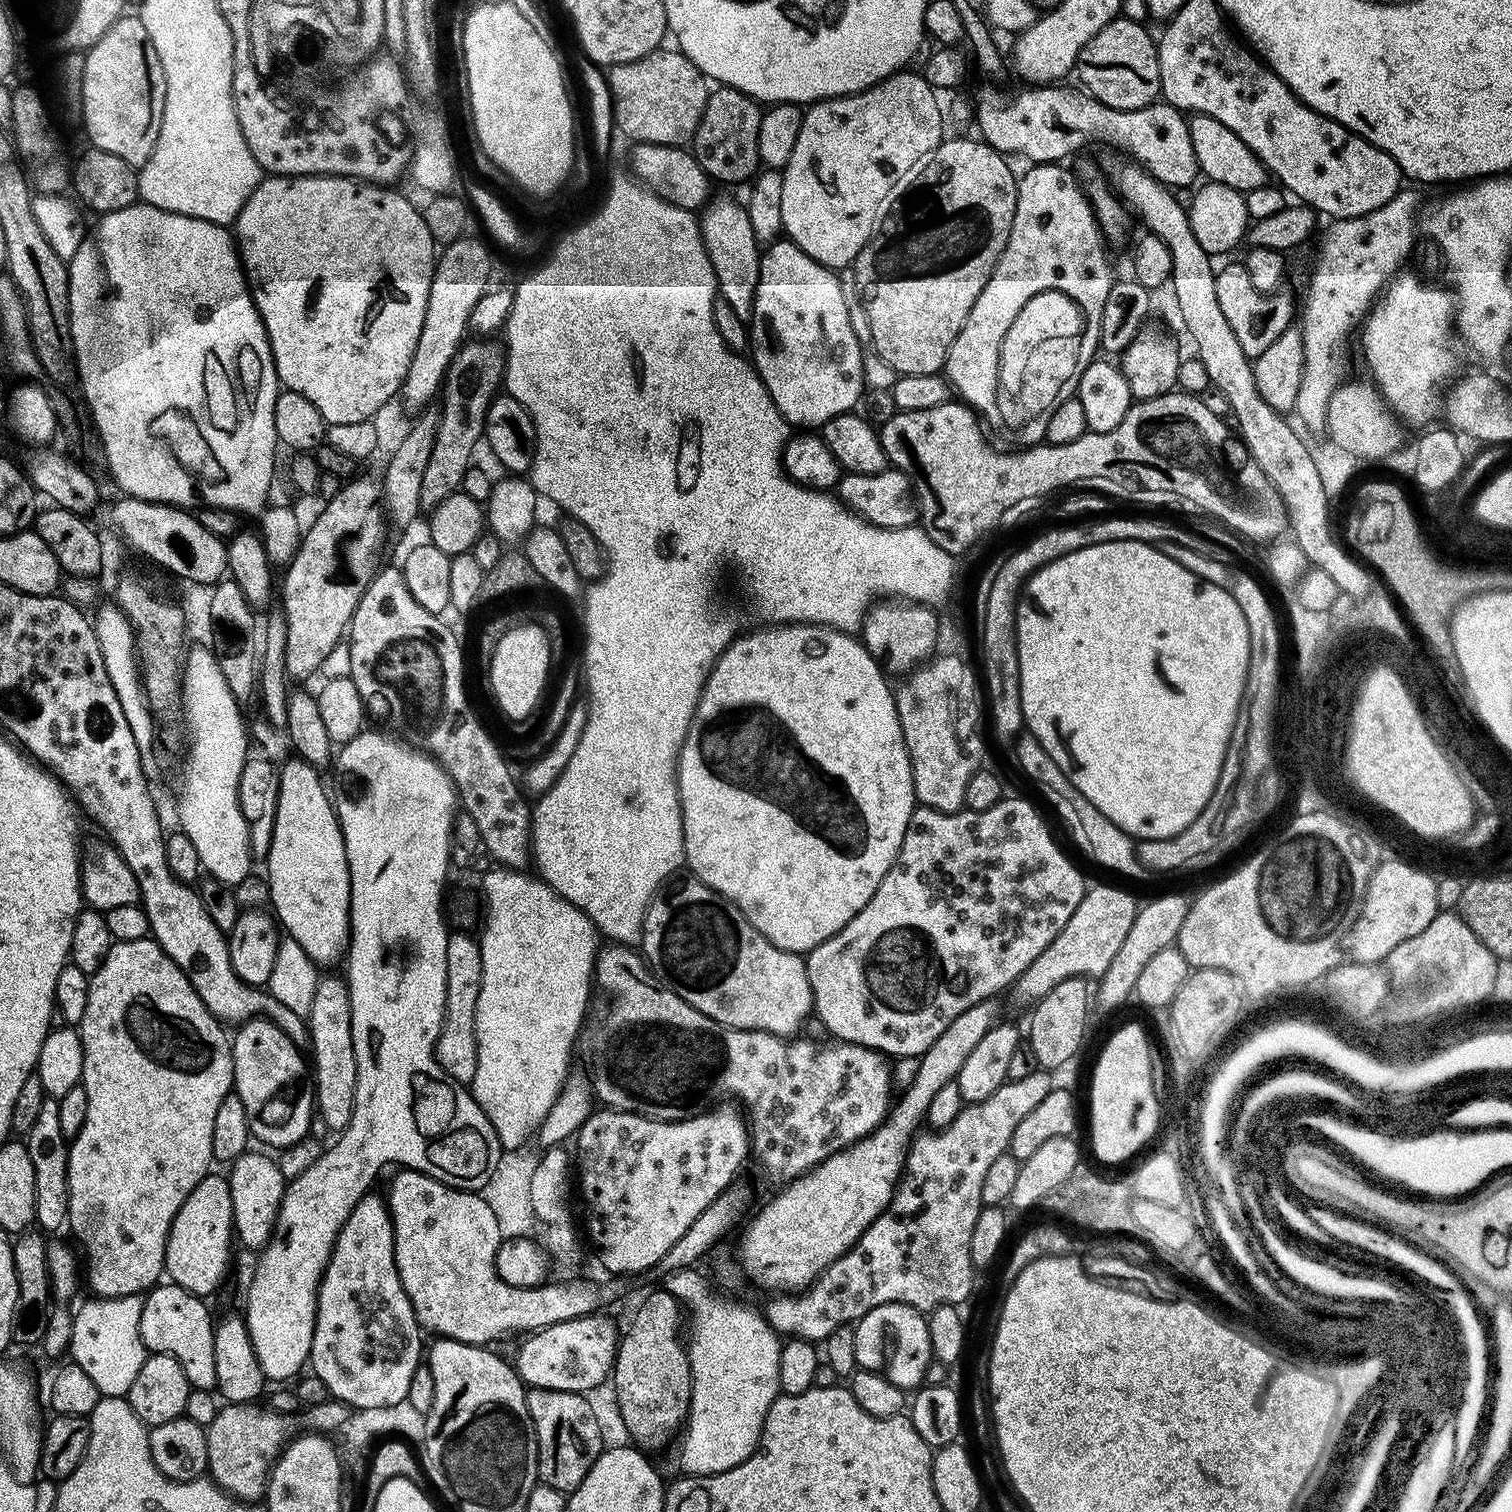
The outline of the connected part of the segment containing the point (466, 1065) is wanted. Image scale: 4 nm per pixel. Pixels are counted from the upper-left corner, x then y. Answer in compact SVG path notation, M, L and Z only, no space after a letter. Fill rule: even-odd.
M451 933L447 942L447 1006L444 1025L436 1041L436 1060L456 1081L470 1084L477 1070L477 1038L474 1014L481 989L481 952L479 943L464 935Z

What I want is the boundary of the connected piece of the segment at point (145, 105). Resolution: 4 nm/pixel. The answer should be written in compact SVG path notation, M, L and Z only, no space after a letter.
M121 15L120 19L114 21L104 35L87 49L79 99L82 101L82 110L84 106L84 128L92 139L89 140L91 147L110 150L110 154L118 154L118 158L126 158L126 162L139 166L148 161L158 142L166 102L166 78L162 62L150 42L150 34L146 34L146 26L140 21L139 15L128 15Z

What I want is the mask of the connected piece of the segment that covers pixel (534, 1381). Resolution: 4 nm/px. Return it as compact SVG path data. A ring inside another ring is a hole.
M604 1315L579 1316L577 1320L563 1320L531 1333L514 1359L514 1367L525 1385L588 1394L603 1380L605 1383L616 1362L618 1331L615 1322Z

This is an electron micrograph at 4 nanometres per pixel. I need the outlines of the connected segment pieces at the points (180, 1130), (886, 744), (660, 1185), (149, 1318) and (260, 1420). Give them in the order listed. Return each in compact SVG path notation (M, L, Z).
M145 938L145 939L142 939L142 940L135 940L135 941L134 941L134 942L122 942L122 941L121 941L121 940L118 940L118 941L115 941L115 943L113 943L113 945L112 945L112 948L111 948L111 949L110 949L110 950L109 950L109 952L108 952L108 953L107 953L107 954L106 954L106 958L105 958L105 959L104 959L104 965L103 965L103 966L102 966L102 967L101 967L101 968L99 968L99 970L97 970L97 972L96 972L96 973L95 973L95 974L94 974L94 975L93 975L93 976L92 976L92 977L91 977L91 978L90 978L90 979L89 979L89 982L88 982L88 997L87 997L87 998L86 998L86 1008L85 1008L85 1012L84 1012L84 1013L83 1013L83 1014L82 1014L82 1018L81 1018L81 1020L80 1020L80 1023L79 1023L79 1025L78 1025L78 1031L79 1031L79 1033L80 1033L80 1041L81 1041L81 1042L82 1042L82 1046L83 1046L83 1047L84 1047L84 1074L83 1074L83 1077L82 1077L82 1088L83 1088L83 1090L84 1090L84 1091L85 1091L85 1092L86 1092L86 1098L87 1098L87 1099L88 1099L88 1105L87 1105L87 1106L86 1106L86 1118L85 1118L85 1124L84 1124L84 1125L83 1125L83 1126L82 1126L82 1128L81 1128L81 1130L80 1130L80 1132L79 1132L79 1133L77 1133L77 1135L76 1135L76 1136L75 1136L75 1137L73 1137L73 1138L72 1138L72 1139L71 1139L71 1140L70 1140L70 1143L69 1143L69 1145L68 1145L68 1218L67 1218L67 1221L66 1221L66 1224L67 1224L67 1227L69 1227L69 1226L70 1226L70 1227L72 1227L72 1232L73 1232L73 1234L74 1234L74 1235L76 1235L76 1240L77 1240L77 1242L78 1242L78 1243L80 1243L80 1248L81 1248L81 1249L80 1249L80 1248L79 1248L79 1251L80 1251L80 1252L81 1252L81 1253L82 1253L82 1256L83 1256L83 1252L82 1252L82 1251L84 1251L84 1256L85 1256L85 1258L86 1258L86 1259L88 1259L88 1284L89 1284L89 1286L90 1286L90 1287L92 1287L92 1288L93 1288L93 1290L94 1290L94 1291L96 1291L96 1292L93 1292L93 1293L95 1293L95 1295L96 1295L96 1296L97 1296L97 1297L100 1297L100 1298L107 1298L107 1297L110 1297L110 1296L140 1296L140 1295L141 1295L141 1294L144 1294L144 1293L147 1293L147 1292L148 1292L148 1291L149 1291L149 1289L151 1289L151 1288L152 1288L152 1287L153 1287L153 1285L155 1285L155 1284L156 1284L156 1283L157 1283L157 1281L159 1281L159 1280L160 1280L160 1279L161 1279L161 1277L163 1277L163 1276L164 1276L164 1275L165 1275L165 1271L164 1271L164 1255L165 1255L165 1254L166 1254L166 1242L167 1242L167 1241L168 1241L168 1231L169 1231L169 1230L170 1230L170 1226L171 1226L171 1225L172 1225L172 1223L173 1223L173 1222L174 1222L174 1218L175 1218L175 1217L176 1217L176 1215L177 1215L177 1214L178 1214L178 1210L179 1210L179 1209L180 1209L180 1207L181 1207L181 1206L182 1206L182 1202L186 1202L186 1198L187 1198L187 1197L188 1197L188 1195L190 1195L190 1193L191 1193L191 1192L192 1192L192 1191L194 1191L194 1189L195 1189L195 1188L196 1188L196 1187L197 1187L197 1186L198 1186L198 1182L202 1182L202 1178L203 1178L203 1177L204 1177L204 1176L206 1176L206 1175L209 1175L209 1172L210 1172L210 1169L211 1169L211 1168L208 1168L208 1167L210 1167L210 1166L211 1166L211 1164L214 1164L214 1157L213 1157L213 1155L212 1155L212 1144L211 1144L211 1139L212 1139L212 1138L214 1138L214 1118L216 1118L216 1117L217 1117L217 1113L218 1113L218 1108L219 1108L219 1106L221 1106L221 1105L222 1105L222 1100L223 1100L223 1099L224 1099L224 1098L226 1098L226 1096L227 1096L227 1095L228 1095L228 1093L231 1093L231 1092L232 1092L232 1091L233 1091L233 1088L234 1088L234 1077L233 1077L233 1075L232 1075L232 1040L231 1040L231 1039L230 1039L230 1036L227 1036L227 1034L226 1034L226 1033L224 1033L224 1028L225 1028L225 1025L224 1025L224 1024L223 1024L223 1023L221 1023L221 1021L219 1021L219 1020L217 1020L217 1019L216 1019L216 1017L214 1017L214 1016L212 1016L212 1015L211 1015L211 1014L210 1014L210 1010L209 1010L209 1009L208 1009L208 1007L206 1007L206 1005L204 1005L204 1003L203 1003L203 1002L202 1002L202 998L198 998L198 994L197 994L197 993L196 993L196 991L195 991L195 990L194 990L194 986L193 986L193 985L192 985L192 983L191 983L191 982L190 982L190 978L189 978L189 977L188 977L188 975L186 975L186 974L185 974L185 972L183 972L183 971L182 971L182 969L180 969L180 967L178 967L178 965L177 965L177 964L175 964L175 962L173 962L173 961L172 961L172 960L171 960L171 958L169 958L169 956L168 956L168 955L166 955L166 953L164 953L164 951L163 951L163 950L162 950L162 946L161 946L161 945L160 945L160 944L157 944L157 943L156 943L156 941L155 941L155 940L153 940L153 939L151 939L151 938Z
M781 624L779 626L764 626L761 632L752 632L749 636L743 636L733 640L728 645L728 649L716 659L716 664L712 668L707 682L704 683L704 692L700 696L696 713L692 716L692 724L688 727L688 737L680 747L680 759L676 769L676 787L680 790L681 818L684 820L684 860L692 867L691 875L695 879L701 880L706 887L714 889L724 899L731 902L771 944L778 946L783 952L807 954L822 942L829 940L834 934L841 932L860 913L862 906L866 906L866 902L872 900L882 878L890 870L890 866L900 853L902 838L906 834L906 826L918 804L912 781L912 763L904 745L904 735L896 713L896 698L890 684L888 688L887 678L889 679L889 677L886 675L885 669L869 654L868 649L855 635L840 632L837 628L823 628L821 624Z
M604 1106L601 1109L601 1112L600 1109L593 1111L592 1116L586 1118L586 1122L574 1137L574 1145L576 1144L574 1164L575 1167L576 1164L580 1167L580 1196L584 1199L584 1224L588 1227L588 1236L592 1239L597 1254L600 1255L600 1264L613 1277L628 1278L631 1277L631 1272L644 1272L647 1268L655 1269L666 1254L666 1250L670 1250L670 1246L674 1246L674 1242L678 1242L678 1238L682 1238L682 1234L690 1230L694 1218L698 1218L698 1214L702 1214L702 1210L706 1210L706 1206L710 1206L710 1202L714 1202L714 1198L718 1198L718 1194L725 1192L739 1177L736 1175L739 1174L744 1159L749 1159L750 1156L750 1125L739 1111L736 1113L732 1108L716 1108L713 1112L704 1110L699 1114L685 1115L683 1120L651 1120L649 1116L639 1116L636 1112L624 1112L611 1106Z
M160 1282L143 1297L142 1318L140 1319L140 1337L149 1353L170 1354L178 1358L178 1366L186 1378L198 1390L213 1391L218 1378L214 1366L214 1338L216 1329L214 1319L208 1313L203 1299L187 1292L182 1286L171 1282Z
M227 1403L205 1429L211 1479L228 1495L245 1502L258 1502L267 1495L271 1468L283 1451L290 1430L289 1419L283 1413L260 1406Z

